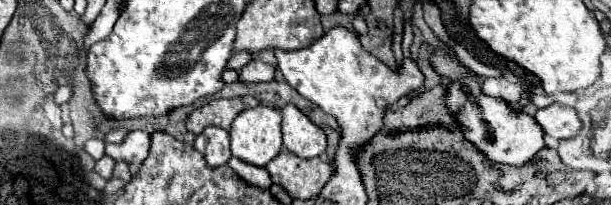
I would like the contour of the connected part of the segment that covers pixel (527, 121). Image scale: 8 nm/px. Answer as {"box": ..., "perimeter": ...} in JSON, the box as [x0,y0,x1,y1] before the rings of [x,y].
{"box":[432,49,542,165],"perimeter":[[[434,49],[432,63],[436,71],[444,77],[448,77],[448,93],[446,93],[446,103],[448,109],[456,115],[456,122],[460,129],[464,131],[466,139],[472,141],[490,161],[494,163],[504,163],[504,165],[522,165],[530,161],[542,147],[542,129],[538,123],[534,123],[534,117],[512,111],[508,103],[502,103],[502,99],[490,99],[482,95],[480,83],[474,79],[474,73],[470,73],[466,67],[456,63],[452,55],[446,55],[440,49]]]}

